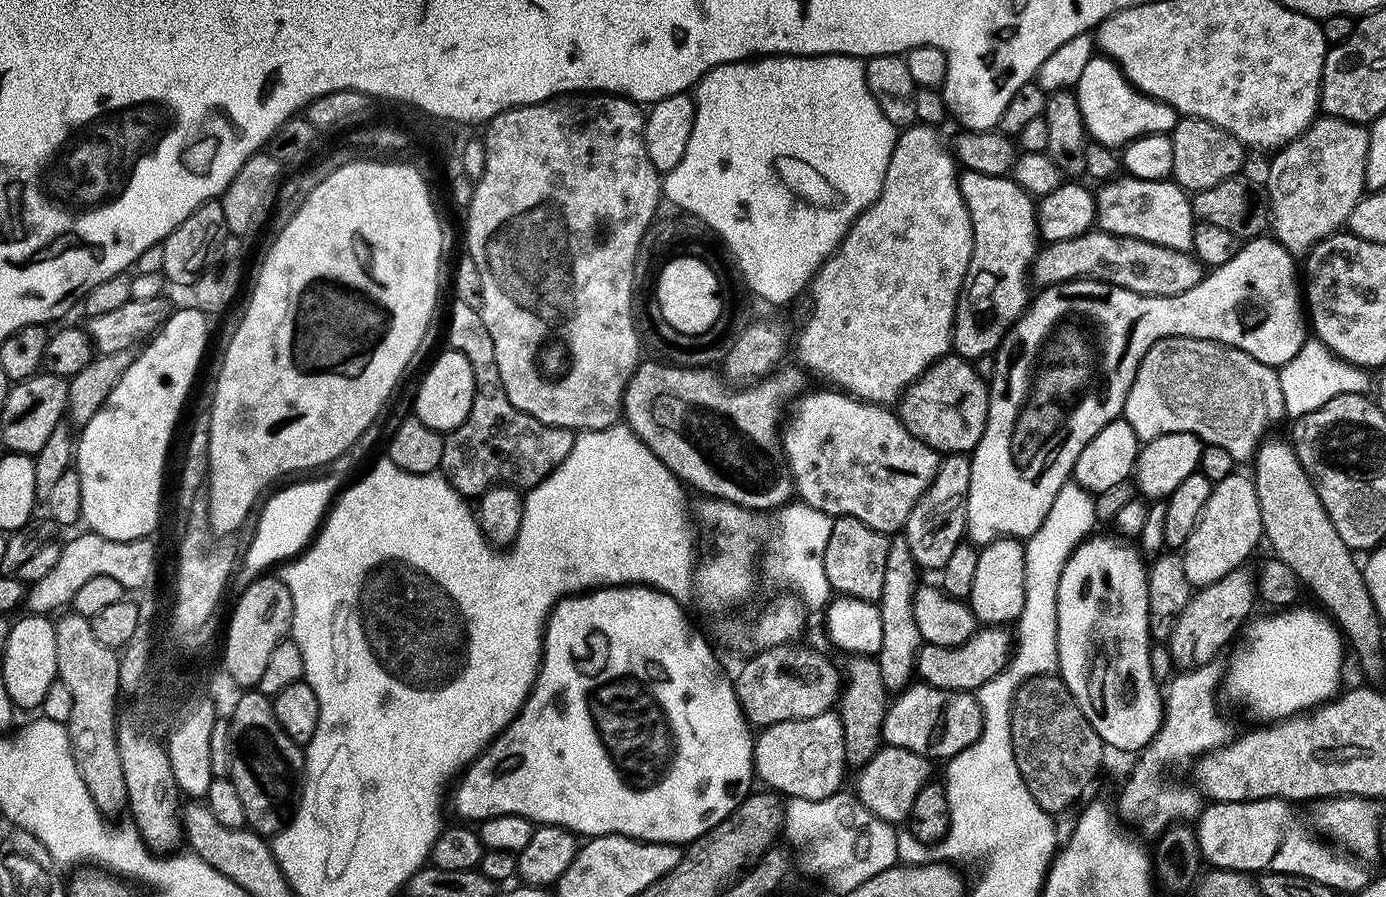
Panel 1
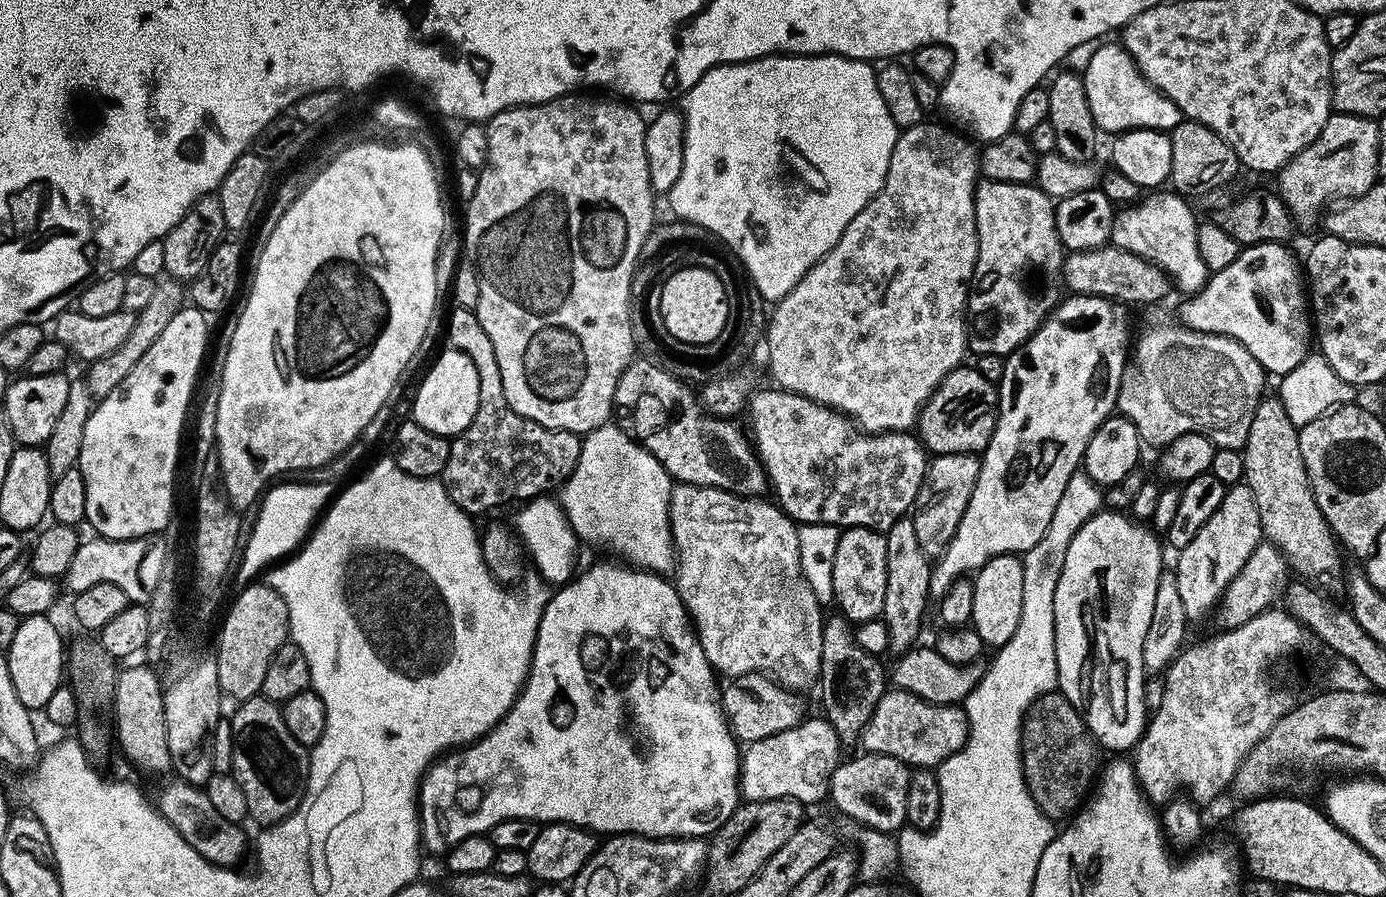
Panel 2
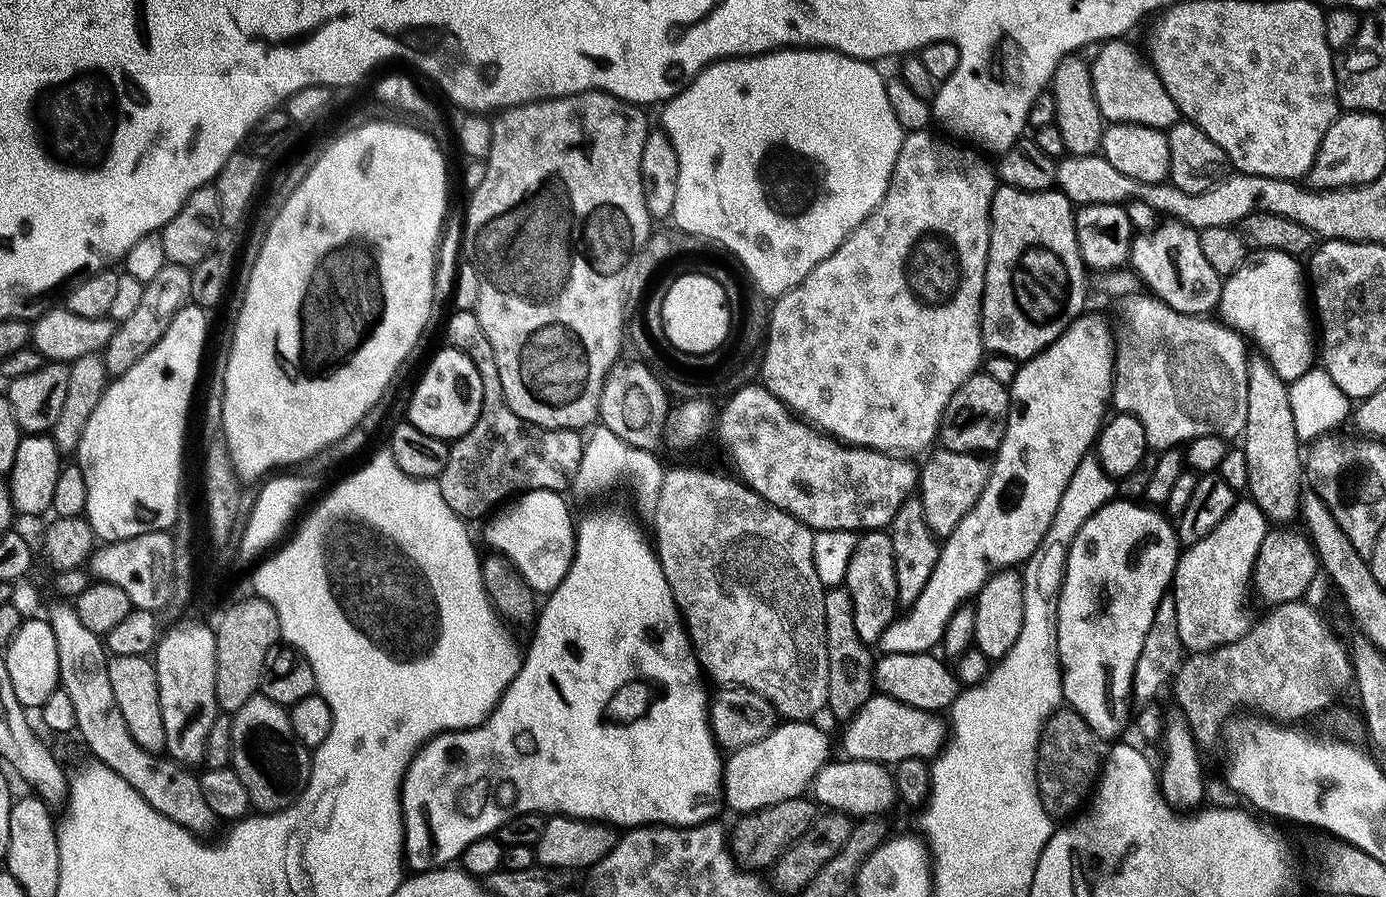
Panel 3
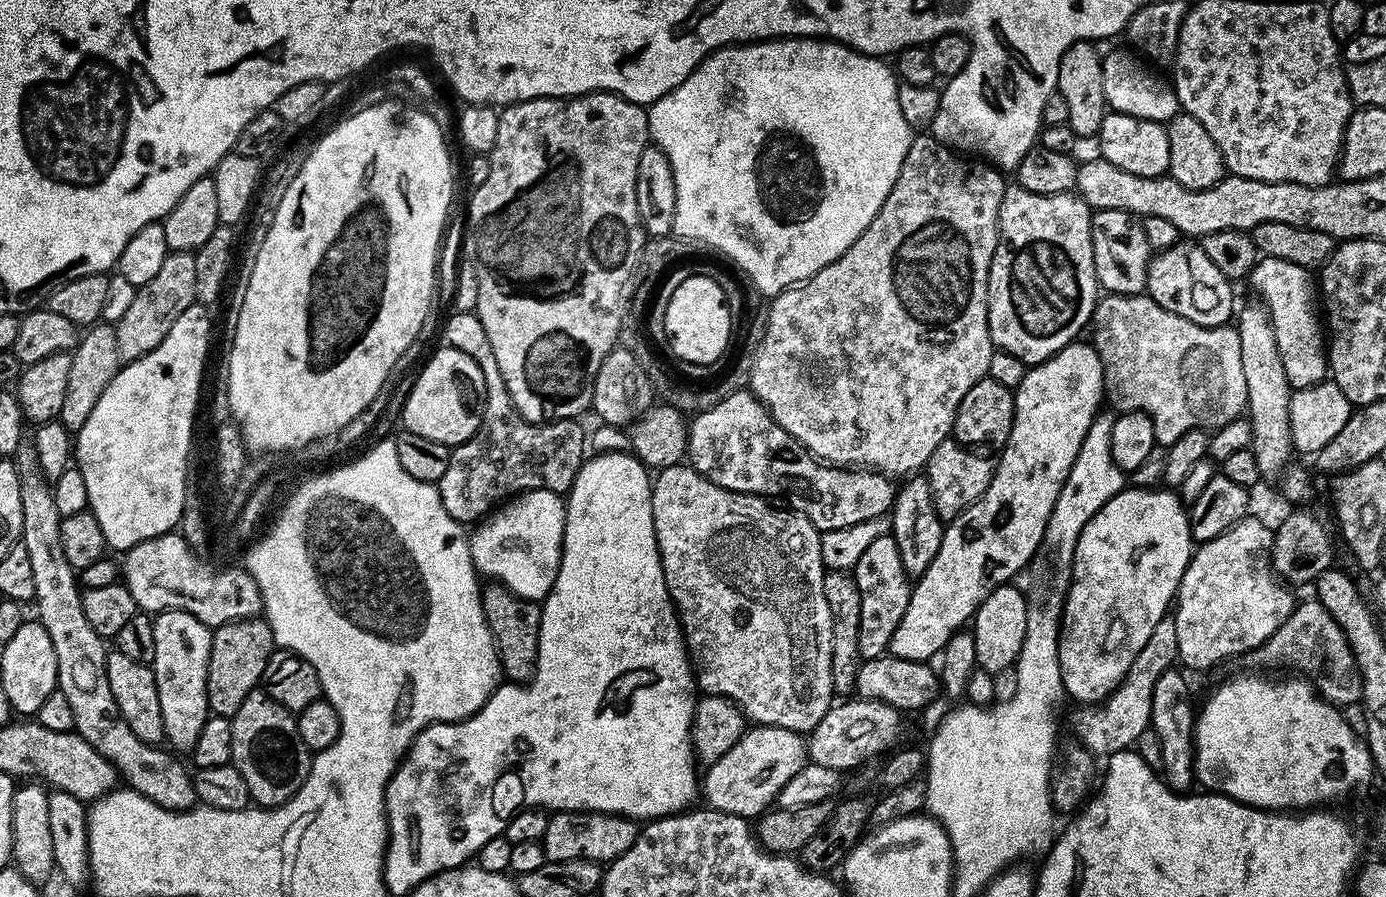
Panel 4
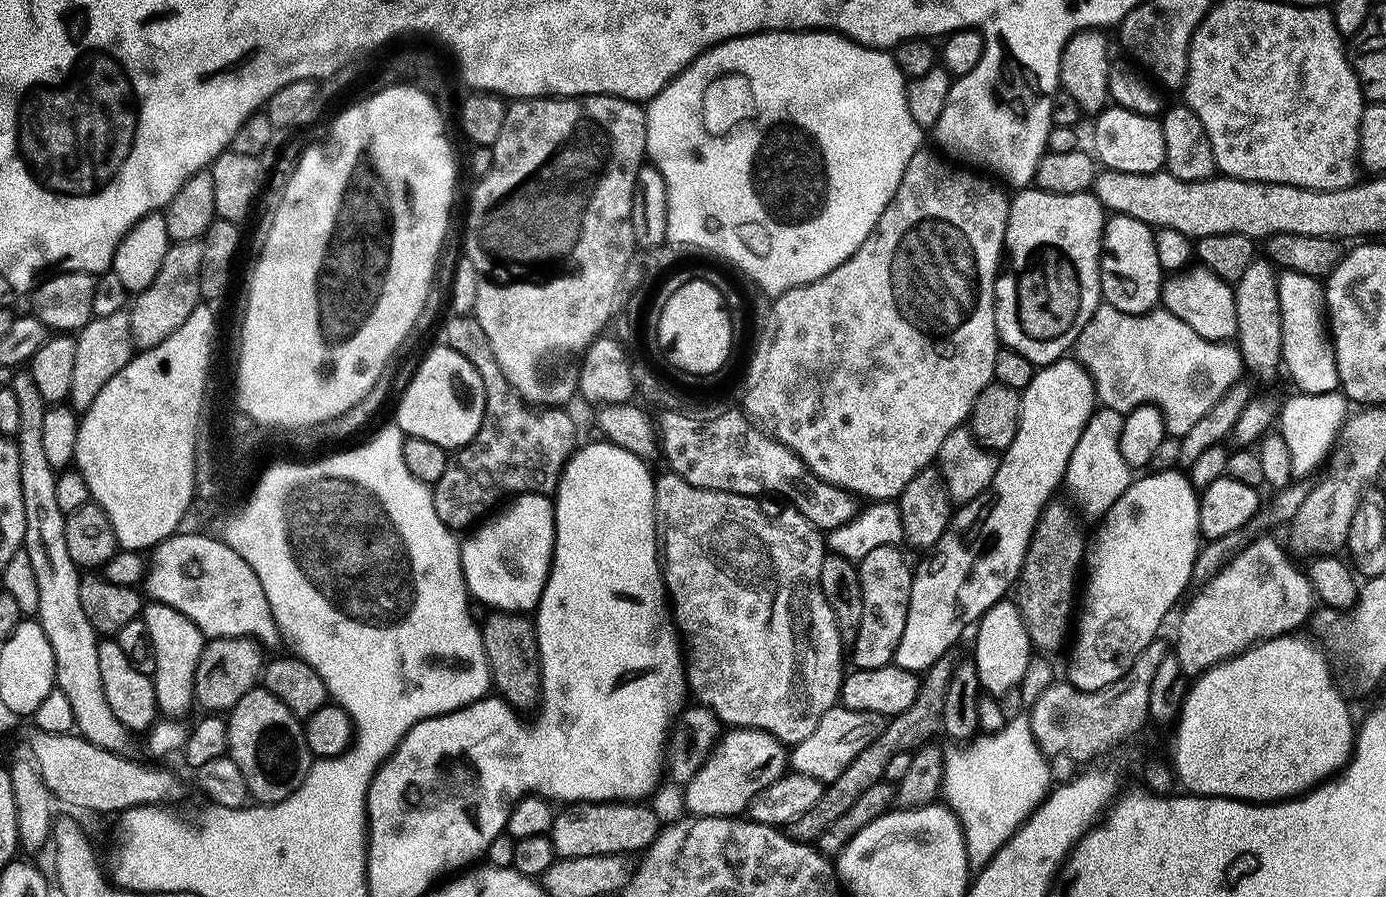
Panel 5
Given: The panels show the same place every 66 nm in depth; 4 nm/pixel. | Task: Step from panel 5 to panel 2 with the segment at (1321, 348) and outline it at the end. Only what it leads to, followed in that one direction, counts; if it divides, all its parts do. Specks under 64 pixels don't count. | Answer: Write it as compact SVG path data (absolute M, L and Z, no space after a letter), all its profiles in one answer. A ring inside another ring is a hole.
M1250 244L1247 245L1238 254L1238 258L1234 262L1230 262L1230 266L1226 266L1226 270L1214 272L1209 275L1208 283L1201 292L1189 295L1188 300L1180 308L1179 323L1185 328L1193 328L1196 332L1213 332L1219 336L1229 336L1238 341L1242 346L1246 346L1246 350L1250 350L1250 354L1254 354L1254 358L1263 366L1265 373L1276 375L1276 378L1283 378L1287 372L1294 370L1294 366L1298 366L1304 361L1304 357L1309 355L1308 340L1310 344L1310 312L1306 307L1306 296L1300 293L1300 280L1302 284L1302 272L1296 269L1296 260L1287 252L1284 244Z

